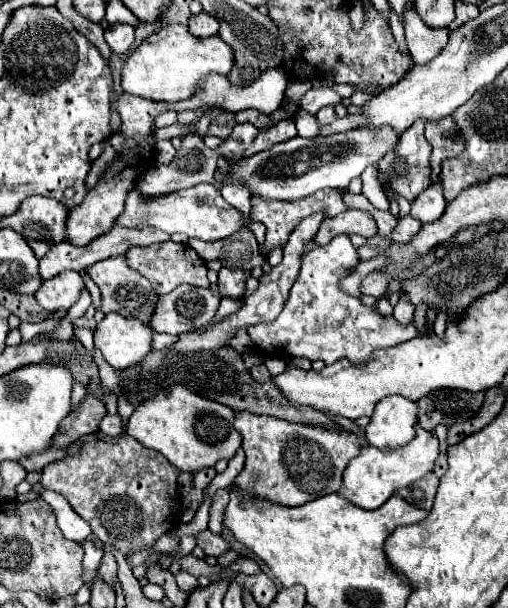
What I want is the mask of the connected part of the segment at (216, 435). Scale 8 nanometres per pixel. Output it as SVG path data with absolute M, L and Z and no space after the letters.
M168 386L156 398L142 402L126 422L126 432L146 448L158 450L178 470L196 472L214 466L218 460L230 460L242 444L242 436L234 430L234 410L220 406L208 398L192 394L186 386Z

